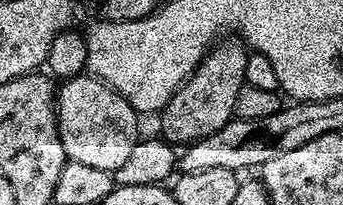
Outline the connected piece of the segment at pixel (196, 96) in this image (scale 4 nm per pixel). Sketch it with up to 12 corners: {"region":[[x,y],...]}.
{"region":[[211,46],[161,112],[186,145],[233,118],[247,48]]}

